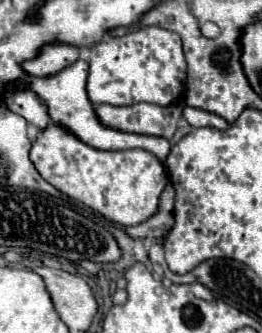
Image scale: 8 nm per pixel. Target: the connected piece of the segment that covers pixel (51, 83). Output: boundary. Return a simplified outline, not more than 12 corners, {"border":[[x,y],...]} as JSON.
{"border":[[89,63],[27,75],[51,123],[101,151],[145,149],[163,165],[169,141],[103,127],[87,97]]}

